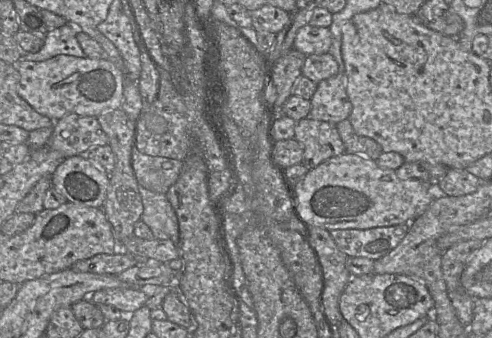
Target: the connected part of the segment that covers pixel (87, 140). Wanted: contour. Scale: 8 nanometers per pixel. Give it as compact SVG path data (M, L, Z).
M68 114L55 121L53 133L45 147L57 151L65 158L85 155L94 147L109 144L97 117Z

